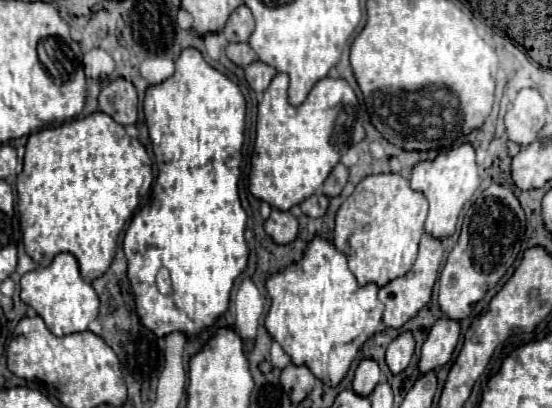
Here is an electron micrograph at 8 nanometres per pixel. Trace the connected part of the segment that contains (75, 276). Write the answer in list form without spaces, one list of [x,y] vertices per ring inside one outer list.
[[[57,254],[51,266],[37,268],[21,278],[21,300],[31,306],[47,324],[55,336],[67,336],[75,332],[85,332],[87,324],[99,314],[99,298],[91,284],[83,282],[79,266],[73,254]]]

